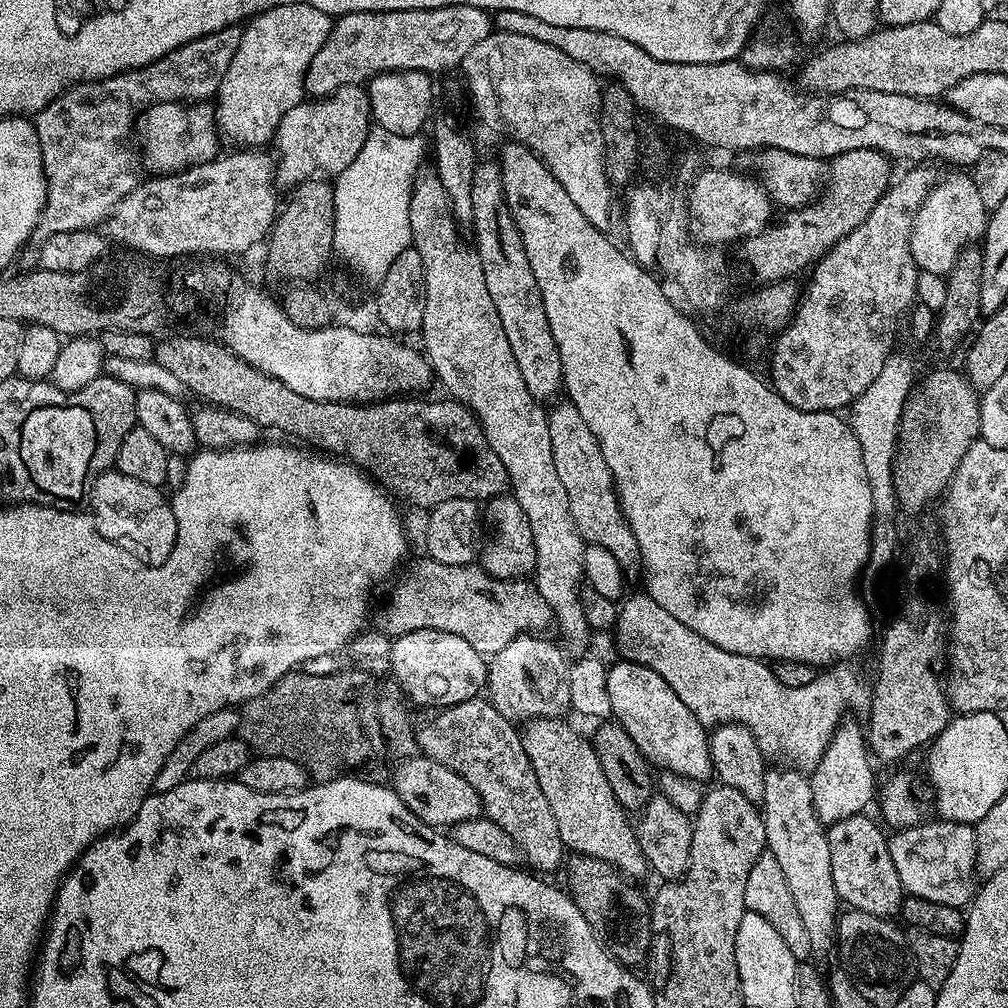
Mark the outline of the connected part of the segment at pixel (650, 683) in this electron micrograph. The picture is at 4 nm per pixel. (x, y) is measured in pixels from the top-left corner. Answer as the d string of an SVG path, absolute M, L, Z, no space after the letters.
M618 660L608 668L607 693L613 719L628 732L647 763L697 782L713 777L706 726L657 671L636 661Z

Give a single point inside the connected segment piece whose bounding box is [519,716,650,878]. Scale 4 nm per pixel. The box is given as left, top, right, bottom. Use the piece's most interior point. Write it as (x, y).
(591, 822)

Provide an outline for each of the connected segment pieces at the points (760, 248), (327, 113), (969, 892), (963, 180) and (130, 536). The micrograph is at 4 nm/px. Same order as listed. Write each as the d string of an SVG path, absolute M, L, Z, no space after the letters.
M876 148L850 150L831 157L818 202L785 211L780 221L769 223L760 235L747 237L739 245L740 260L748 267L749 274L759 282L787 280L795 277L795 272L802 271L804 267L807 269L819 260L843 236L853 232L867 218L870 210L874 210L893 183L891 166L889 157Z
M359 84L342 86L327 98L308 103L302 102L294 106L294 110L286 110L282 122L278 122L274 145L280 154L275 161L275 183L281 189L291 189L321 174L337 177L354 162L373 123L367 87Z
M932 818L913 828L901 828L888 836L890 859L905 893L963 909L971 904L978 887L976 876L976 829L970 824Z
M960 170L953 172L956 172L953 176L945 180L943 177L928 191L928 197L916 211L910 234L910 250L917 269L939 278L947 277L960 252L979 241L986 227L986 209L978 195L978 186L974 186L971 175L963 176Z
M115 470L99 473L91 484L90 508L92 504L91 511L98 514L96 526L103 536L117 542L123 541L131 551L146 558L158 558L175 550L176 519L169 497L163 496L160 488L146 486L146 482L126 478L126 474Z

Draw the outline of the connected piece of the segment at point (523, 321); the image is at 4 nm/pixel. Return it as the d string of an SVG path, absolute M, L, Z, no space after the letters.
M477 159L470 198L474 202L470 228L476 231L474 247L482 262L486 290L490 290L490 298L494 298L498 318L502 318L502 330L506 330L506 339L510 341L510 350L514 350L518 370L522 370L522 382L526 382L526 390L530 390L535 400L548 402L556 391L561 391L564 371L554 334L550 334L550 322L546 322L546 306L542 302L537 279L526 258L516 219L506 202L499 159Z

